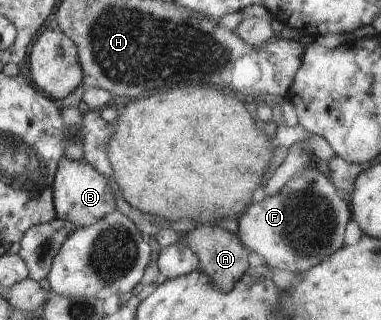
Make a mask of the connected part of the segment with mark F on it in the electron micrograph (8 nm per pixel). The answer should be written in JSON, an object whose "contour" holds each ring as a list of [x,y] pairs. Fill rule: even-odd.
{"contour":[[[310,164],[296,177],[288,182],[272,196],[260,197],[245,208],[246,211],[238,216],[238,238],[251,252],[256,252],[264,258],[264,262],[272,269],[289,270],[293,273],[303,273],[309,268],[320,264],[333,252],[344,245],[344,230],[351,220],[352,213],[344,199],[338,195],[336,186],[320,170]]]}

